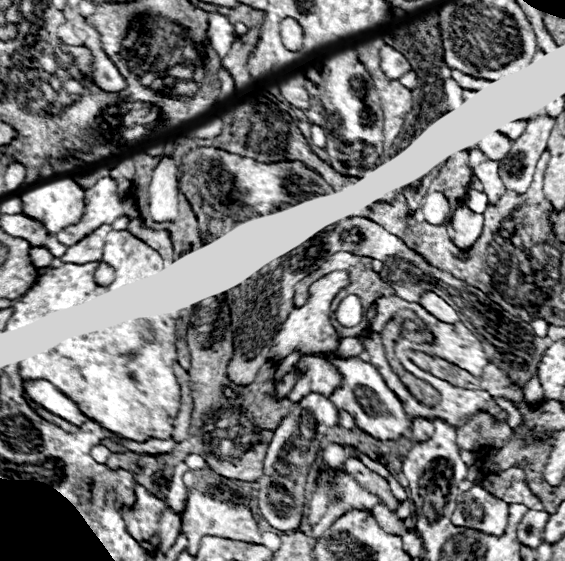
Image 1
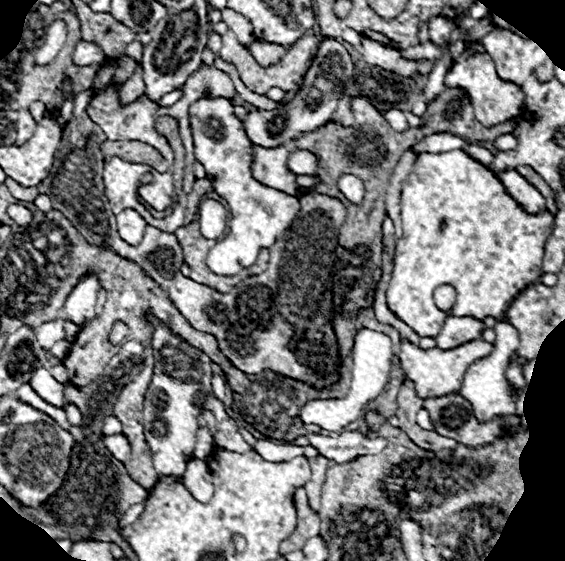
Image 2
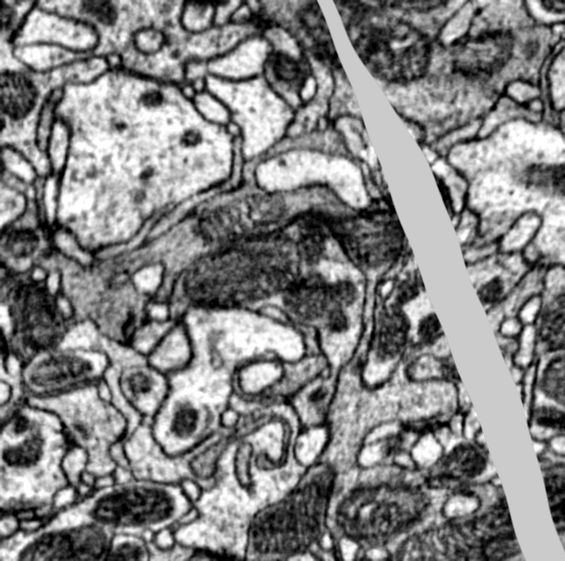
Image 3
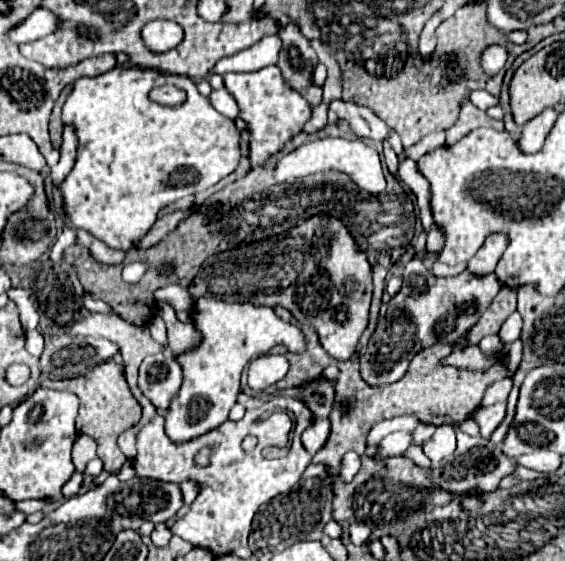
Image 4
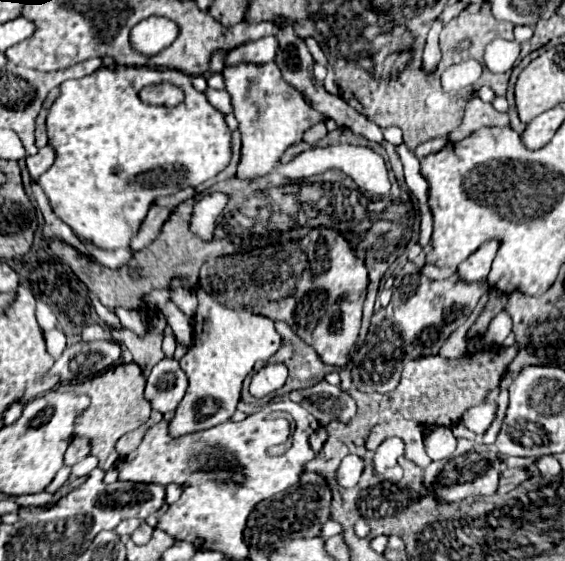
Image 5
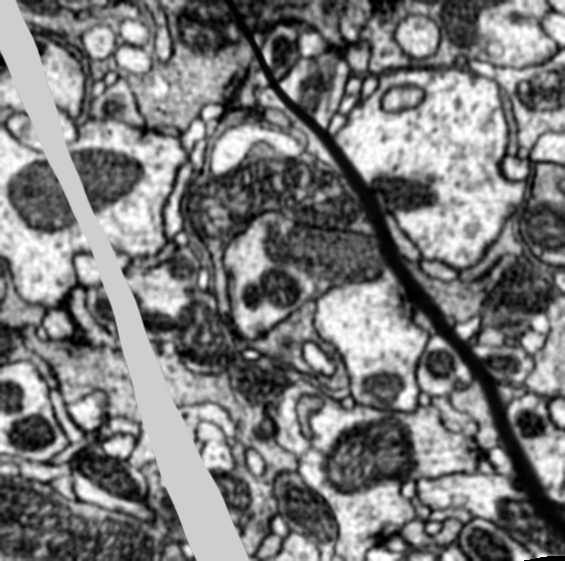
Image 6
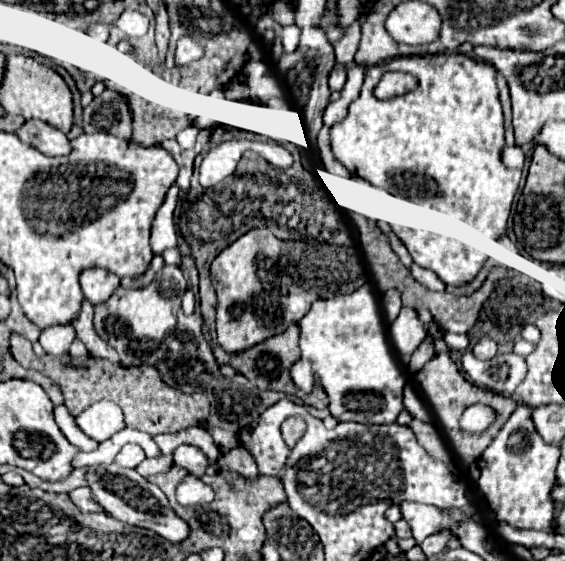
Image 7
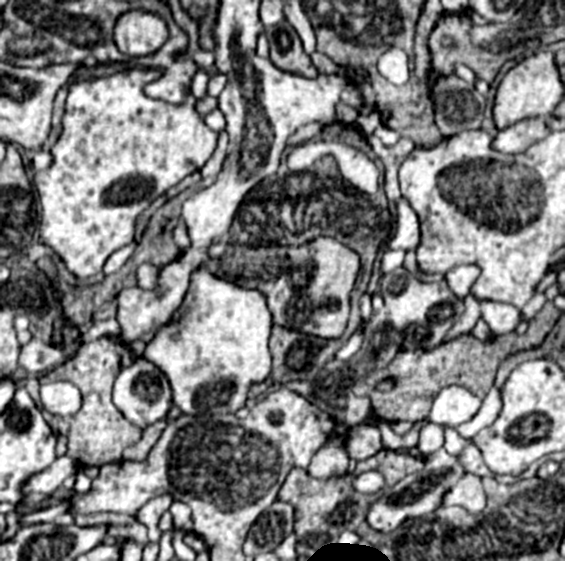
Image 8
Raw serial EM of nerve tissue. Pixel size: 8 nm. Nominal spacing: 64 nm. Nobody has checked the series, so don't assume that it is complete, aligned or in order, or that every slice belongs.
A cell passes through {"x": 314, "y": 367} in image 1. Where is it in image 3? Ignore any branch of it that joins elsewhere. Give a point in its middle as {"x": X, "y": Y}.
{"x": 173, "y": 353}

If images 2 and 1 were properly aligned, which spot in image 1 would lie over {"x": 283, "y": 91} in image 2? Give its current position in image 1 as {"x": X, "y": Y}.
{"x": 319, "y": 466}

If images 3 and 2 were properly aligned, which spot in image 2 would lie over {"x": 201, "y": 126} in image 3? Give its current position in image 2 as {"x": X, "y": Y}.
{"x": 451, "y": 310}

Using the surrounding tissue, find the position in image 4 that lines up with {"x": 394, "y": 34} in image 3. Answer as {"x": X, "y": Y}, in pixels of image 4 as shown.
{"x": 383, "y": 36}

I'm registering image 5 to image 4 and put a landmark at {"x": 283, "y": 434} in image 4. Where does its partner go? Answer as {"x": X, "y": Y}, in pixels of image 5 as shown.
{"x": 285, "y": 436}

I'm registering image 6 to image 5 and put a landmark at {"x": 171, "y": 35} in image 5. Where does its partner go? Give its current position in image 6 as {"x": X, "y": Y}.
{"x": 398, "y": 36}

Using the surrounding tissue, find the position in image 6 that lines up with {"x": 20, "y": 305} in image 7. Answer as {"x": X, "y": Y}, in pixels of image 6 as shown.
{"x": 22, "y": 289}

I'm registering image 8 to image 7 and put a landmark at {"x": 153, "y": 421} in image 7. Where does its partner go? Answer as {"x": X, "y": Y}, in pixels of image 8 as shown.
{"x": 410, "y": 406}

